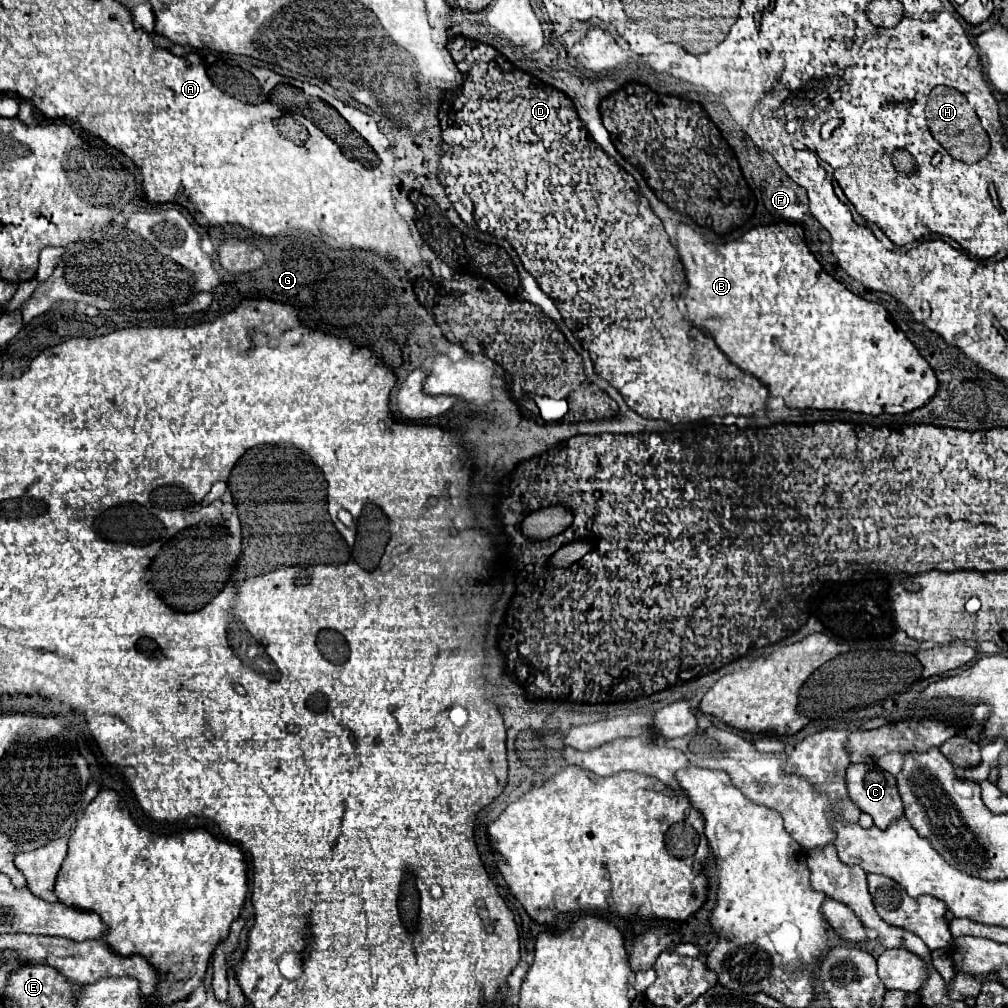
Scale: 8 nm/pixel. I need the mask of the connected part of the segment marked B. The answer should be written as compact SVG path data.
M777 222L777 224L771 224L771 226L759 226L759 228L749 230L743 238L727 242L727 244L711 244L711 242L707 242L705 236L697 234L687 224L679 224L679 230L677 230L677 252L679 252L679 258L681 258L683 266L685 266L685 276L687 276L685 302L687 302L687 310L689 310L689 320L695 326L699 326L701 330L705 330L709 336L713 336L717 346L725 352L725 356L735 366L739 366L743 372L753 374L763 384L767 384L769 390L771 390L771 396L781 396L789 408L851 410L851 412L863 412L863 414L873 414L873 416L877 416L881 412L887 412L887 414L907 414L907 412L913 412L913 410L929 404L929 400L935 396L935 392L937 392L935 372L929 366L929 362L921 356L921 352L915 348L915 344L905 336L905 332L897 330L889 322L889 314L887 314L887 310L881 304L867 302L867 300L855 296L853 292L849 292L843 284L833 280L821 268L821 264L809 252L809 248L807 248L807 244L803 240L803 228L799 224Z

